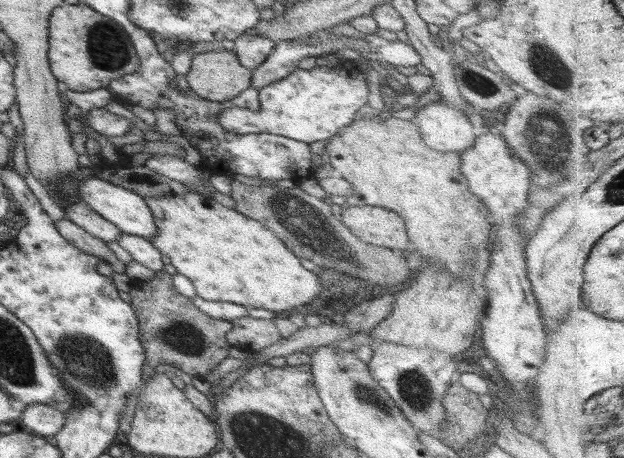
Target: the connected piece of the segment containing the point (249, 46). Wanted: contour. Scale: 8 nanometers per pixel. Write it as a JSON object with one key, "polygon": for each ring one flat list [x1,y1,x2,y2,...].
{"polygon":[[241,34,233,40,232,54,249,71,255,69,275,47,270,39,257,34]]}

